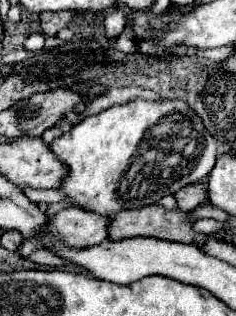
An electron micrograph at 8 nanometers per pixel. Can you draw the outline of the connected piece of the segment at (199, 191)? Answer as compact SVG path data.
M199 183L183 187L175 197L177 197L177 203L179 203L181 211L191 211L197 205L201 205L201 203L207 201L207 193L203 191L203 185L199 185Z

